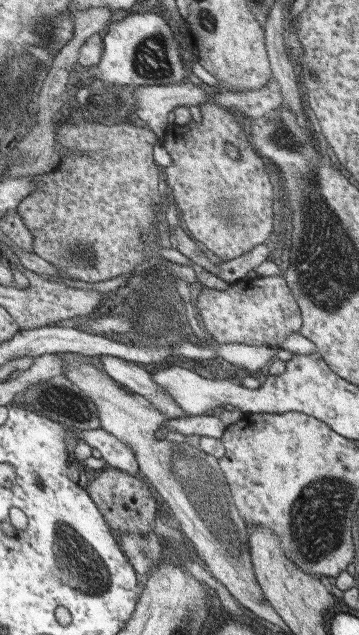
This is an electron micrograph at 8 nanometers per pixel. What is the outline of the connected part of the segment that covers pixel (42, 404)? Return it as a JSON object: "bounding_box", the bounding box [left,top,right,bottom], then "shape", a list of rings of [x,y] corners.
{"bounding_box":[22,375,100,430],"shape":[[[62,375],[52,376],[48,380],[30,384],[22,392],[22,402],[26,410],[43,415],[69,429],[94,430],[100,428],[98,411],[90,397],[83,394],[78,385],[74,385],[70,379]]]}

